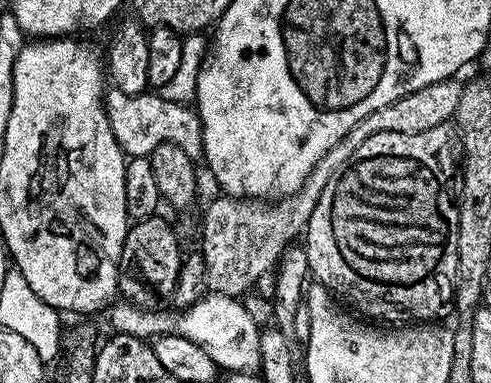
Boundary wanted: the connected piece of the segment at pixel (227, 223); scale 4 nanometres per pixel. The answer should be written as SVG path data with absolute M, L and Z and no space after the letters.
M454 77L444 79L441 83L432 83L402 99L396 99L383 109L375 109L375 113L367 113L363 121L359 121L325 156L318 161L315 169L303 181L296 193L272 205L266 205L260 199L234 199L232 195L222 194L221 199L213 199L205 207L205 216L201 219L201 244L199 250L207 265L207 288L214 295L244 296L256 288L259 277L263 273L274 270L287 244L302 234L309 223L311 213L315 213L315 205L319 205L319 197L323 189L327 189L327 181L341 166L367 141L367 137L375 137L375 133L423 133L423 129L444 127L456 116L459 107L459 93L462 80Z

